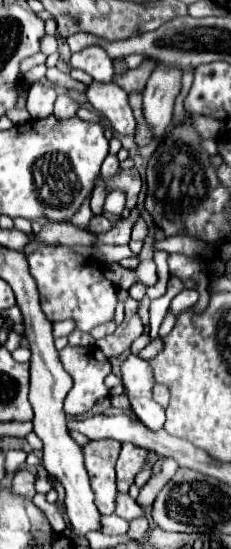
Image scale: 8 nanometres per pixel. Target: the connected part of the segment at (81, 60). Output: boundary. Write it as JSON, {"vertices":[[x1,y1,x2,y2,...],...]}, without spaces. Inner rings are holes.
{"vertices":[[87,47,87,51,79,51,71,55,71,67,89,73,95,81,109,83,115,75,113,61,101,47]]}

